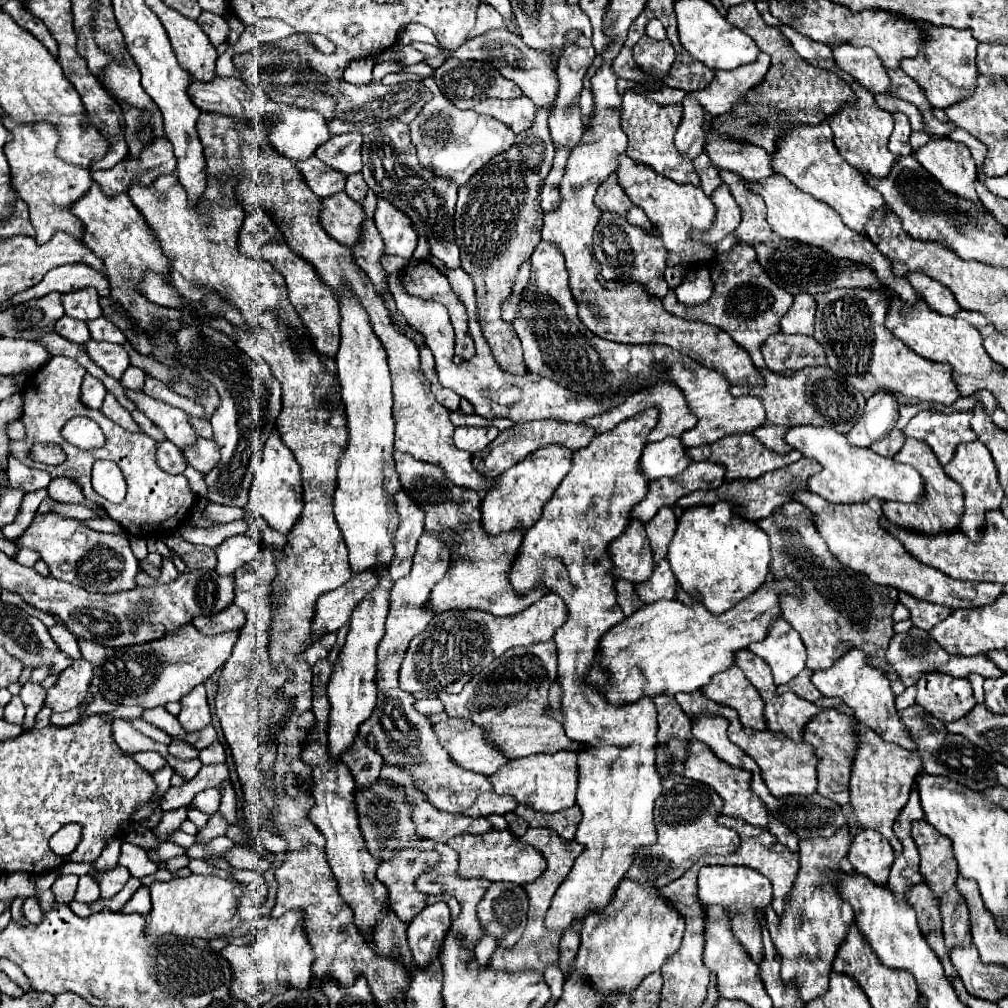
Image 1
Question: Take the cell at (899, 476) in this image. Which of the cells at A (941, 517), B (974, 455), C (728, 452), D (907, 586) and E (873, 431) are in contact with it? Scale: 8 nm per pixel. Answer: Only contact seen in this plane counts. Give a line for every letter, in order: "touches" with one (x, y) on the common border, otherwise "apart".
A: touches (919, 474)
B: apart
C: touches (798, 450)
D: touches (841, 503)
E: touches (853, 445)

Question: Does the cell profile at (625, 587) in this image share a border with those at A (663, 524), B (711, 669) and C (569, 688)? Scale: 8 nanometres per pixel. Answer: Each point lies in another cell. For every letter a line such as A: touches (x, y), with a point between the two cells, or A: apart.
A: apart
B: touches (635, 612)
C: touches (617, 600)

